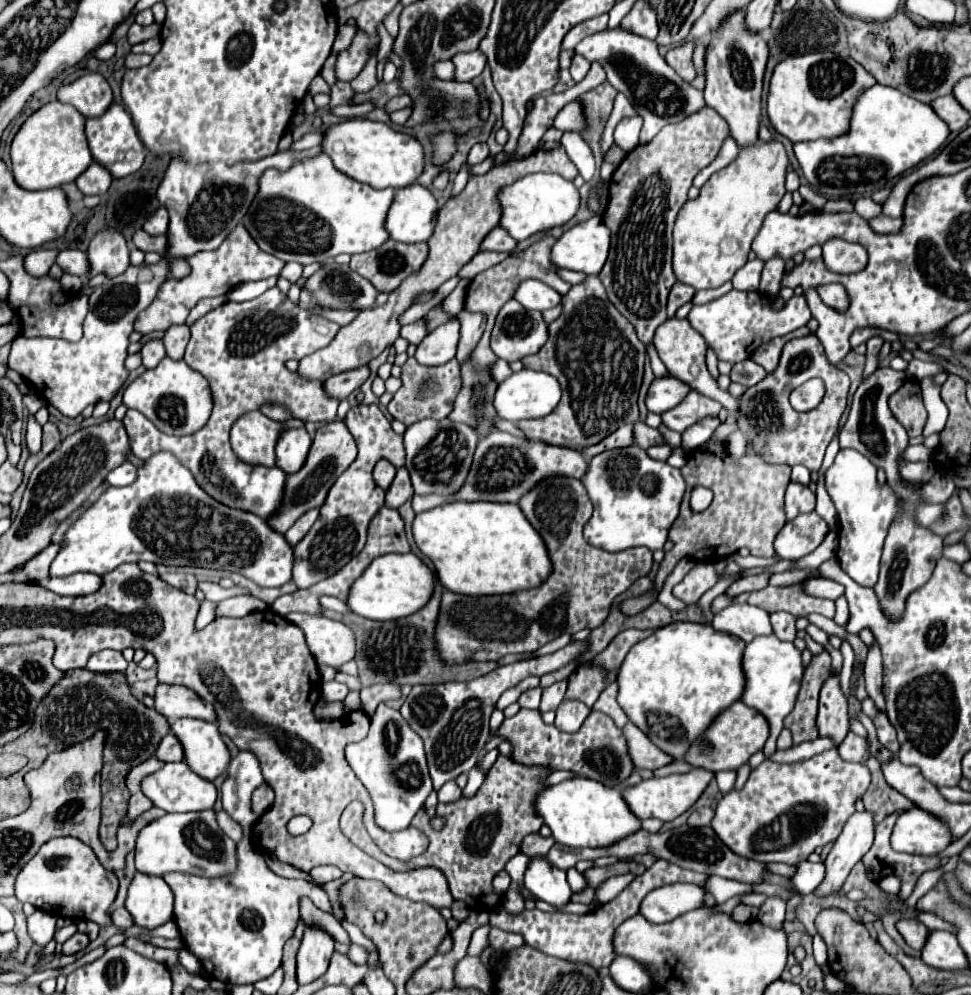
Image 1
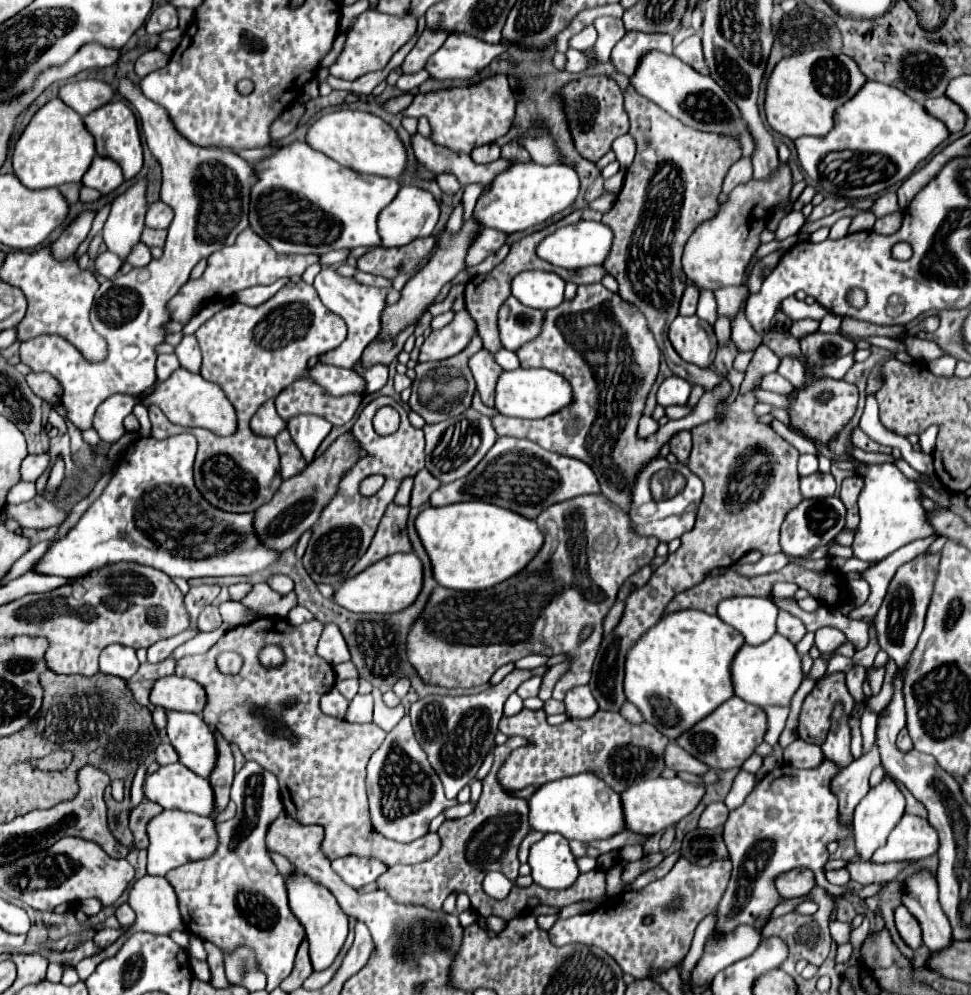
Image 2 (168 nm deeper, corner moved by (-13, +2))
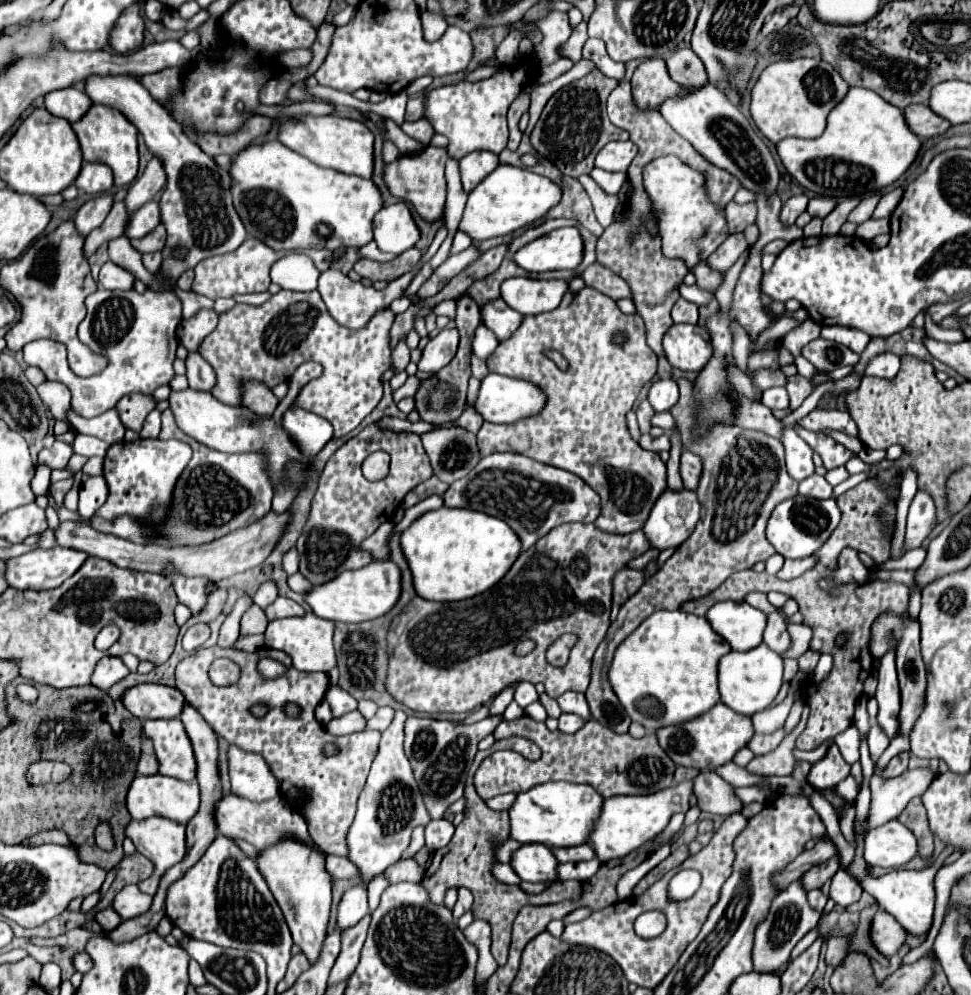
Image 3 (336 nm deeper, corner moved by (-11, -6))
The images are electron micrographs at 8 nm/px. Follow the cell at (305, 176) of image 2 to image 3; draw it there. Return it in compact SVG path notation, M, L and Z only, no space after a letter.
M279 141L251 143L233 159L229 171L233 173L233 205L247 233L263 241L273 251L305 251L305 249L339 251L341 247L363 247L369 241L373 241L371 225L373 217L383 209L383 195L371 179L321 169L313 165L307 157L291 151Z

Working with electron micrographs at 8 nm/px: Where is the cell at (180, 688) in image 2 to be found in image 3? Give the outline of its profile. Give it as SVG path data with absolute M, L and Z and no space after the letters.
M137 685L125 691L123 701L139 719L173 719L185 707L183 693L167 685Z

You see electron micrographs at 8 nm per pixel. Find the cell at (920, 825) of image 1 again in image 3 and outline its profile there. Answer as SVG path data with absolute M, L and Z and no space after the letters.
M897 819L867 831L865 861L873 867L899 869L917 857L917 837Z

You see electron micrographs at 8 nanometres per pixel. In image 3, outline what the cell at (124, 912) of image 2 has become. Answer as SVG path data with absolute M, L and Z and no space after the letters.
M109 907L109 909L103 909L103 911L99 911L97 913L97 917L95 917L99 923L101 923L101 927L105 929L105 933L109 933L109 931L113 931L119 923L121 923L121 917L117 915L117 911L113 909L113 907Z

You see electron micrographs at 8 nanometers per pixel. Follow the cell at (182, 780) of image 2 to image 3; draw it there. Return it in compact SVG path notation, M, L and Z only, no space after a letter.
M159 773L151 775L151 777L137 775L127 793L127 809L133 819L147 819L147 817L157 815L157 817L167 817L167 819L183 823L183 825L197 813L199 801L201 801L201 797L199 797L197 781L187 783L187 781L173 779L173 777L159 775Z

